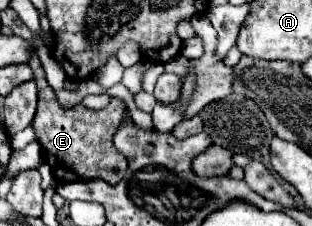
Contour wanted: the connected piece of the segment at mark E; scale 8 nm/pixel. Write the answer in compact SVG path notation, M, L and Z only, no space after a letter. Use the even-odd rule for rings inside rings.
M34 53L34 59L28 63L34 71L34 81L38 85L38 111L32 121L32 127L36 131L36 139L42 145L44 161L50 165L52 175L60 183L78 183L78 181L92 181L102 179L110 185L116 185L126 169L128 161L126 157L114 147L112 137L114 131L118 131L118 123L124 115L124 101L118 97L112 97L110 103L104 109L86 109L84 105L76 105L72 109L62 109L54 97L52 87L48 85L44 77L44 69L40 65L38 55Z

